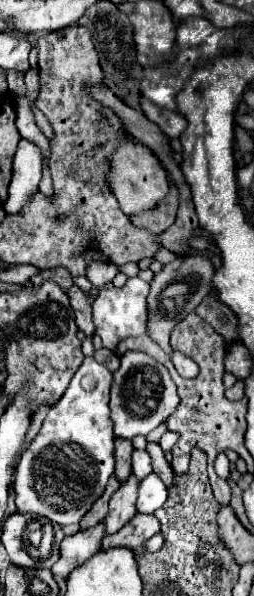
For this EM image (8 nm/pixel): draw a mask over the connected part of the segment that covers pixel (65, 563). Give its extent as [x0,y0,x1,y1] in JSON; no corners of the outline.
[51,526,105,578]

